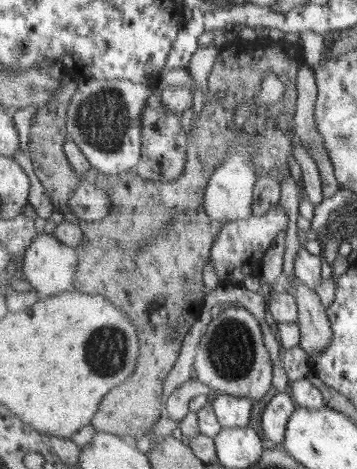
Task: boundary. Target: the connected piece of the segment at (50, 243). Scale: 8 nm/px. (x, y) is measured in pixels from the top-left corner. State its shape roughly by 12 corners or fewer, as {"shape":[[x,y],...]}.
{"shape":[[35,237],[22,272],[44,297],[75,289],[80,254]]}

